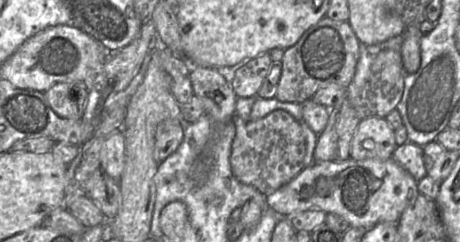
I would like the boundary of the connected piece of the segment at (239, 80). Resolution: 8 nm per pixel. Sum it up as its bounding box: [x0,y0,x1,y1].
[230,53,273,98]

